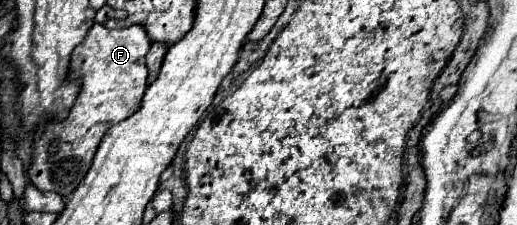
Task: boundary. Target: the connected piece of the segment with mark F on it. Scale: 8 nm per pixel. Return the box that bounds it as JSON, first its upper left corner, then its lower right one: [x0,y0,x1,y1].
[28,23,152,197]

